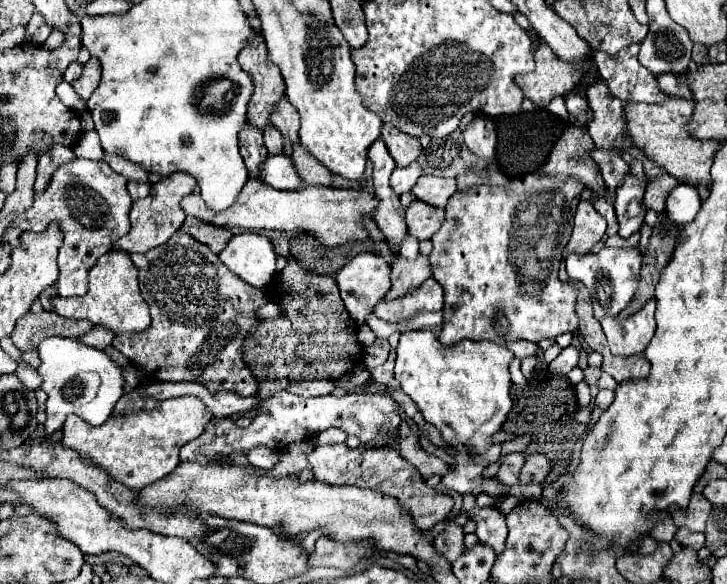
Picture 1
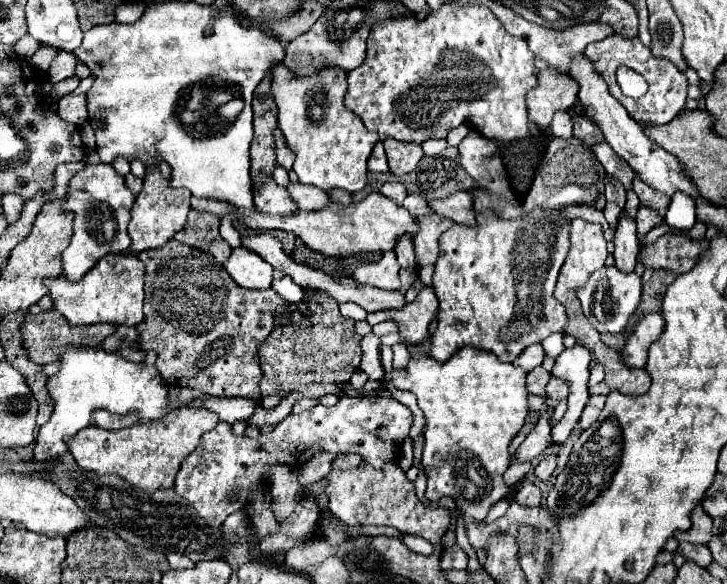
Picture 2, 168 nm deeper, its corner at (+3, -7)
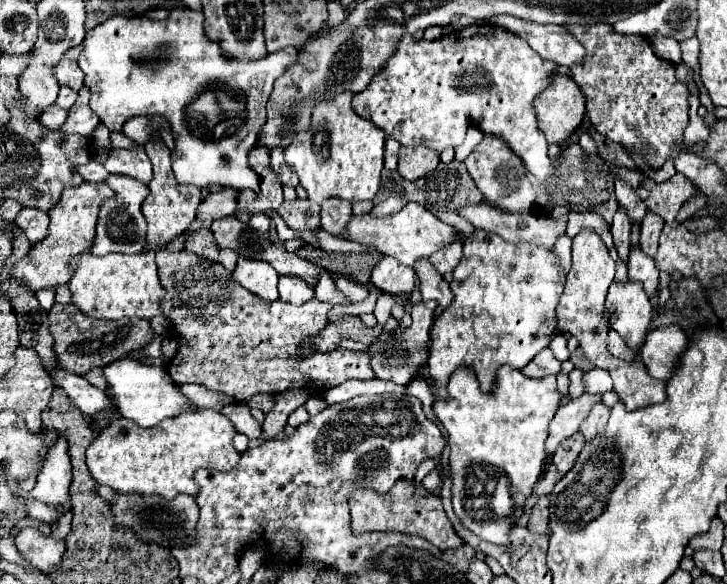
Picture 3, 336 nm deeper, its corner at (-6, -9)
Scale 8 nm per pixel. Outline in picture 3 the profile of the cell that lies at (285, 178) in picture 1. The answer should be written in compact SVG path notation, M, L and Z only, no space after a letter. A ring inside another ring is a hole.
M328 198L326 202L322 202L322 212L320 212L322 224L320 226L332 236L340 236L350 216L352 216L350 202L342 202L340 198Z

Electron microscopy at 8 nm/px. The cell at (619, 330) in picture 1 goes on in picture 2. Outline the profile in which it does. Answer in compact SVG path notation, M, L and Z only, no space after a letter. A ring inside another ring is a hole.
M647 314L635 332L629 336L625 348L621 350L621 358L625 358L625 364L633 368L645 368L647 364L647 352L649 346L663 334L665 322L661 314Z

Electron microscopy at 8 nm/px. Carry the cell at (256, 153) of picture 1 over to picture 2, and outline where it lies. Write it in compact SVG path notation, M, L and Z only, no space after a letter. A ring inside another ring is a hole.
M269 178L269 184L265 184L265 188L261 188L261 192L255 192L253 196L255 196L253 200L255 200L257 210L261 210L265 214L293 216L299 212L297 204L289 196L289 192L281 186L277 186L273 178Z

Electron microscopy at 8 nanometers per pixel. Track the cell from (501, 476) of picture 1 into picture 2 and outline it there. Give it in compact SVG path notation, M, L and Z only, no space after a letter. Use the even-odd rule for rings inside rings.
M521 480L513 498L521 506L529 506L529 508L541 506L541 490L535 484L531 484L529 480Z

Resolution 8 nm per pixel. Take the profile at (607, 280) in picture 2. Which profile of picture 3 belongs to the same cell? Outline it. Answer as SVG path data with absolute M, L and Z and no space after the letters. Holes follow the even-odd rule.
M612 282L606 304L604 318L608 326L616 330L628 346L638 350L644 342L654 306L648 294L642 290L640 282Z

